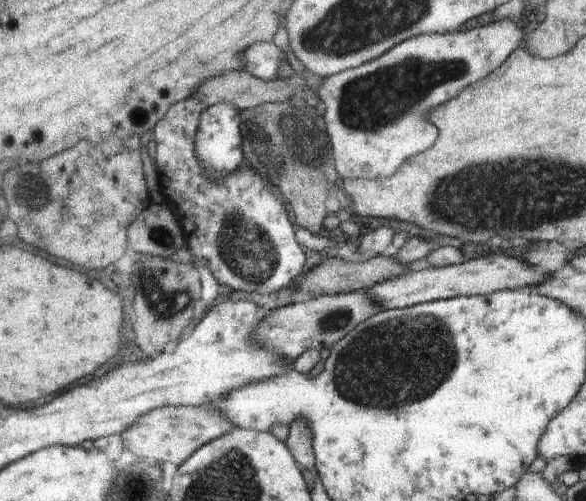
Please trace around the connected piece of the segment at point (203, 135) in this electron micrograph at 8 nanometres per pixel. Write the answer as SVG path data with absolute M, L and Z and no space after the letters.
M227 101L210 105L207 110L202 112L202 120L199 121L199 132L195 143L196 154L206 167L207 174L215 179L229 176L243 162L241 115L241 109Z

